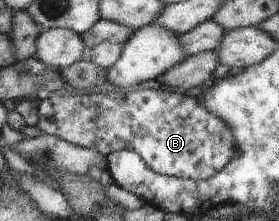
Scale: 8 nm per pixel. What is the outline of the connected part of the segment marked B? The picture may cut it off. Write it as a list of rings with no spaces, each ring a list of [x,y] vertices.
[[[157,85],[149,89],[135,89],[130,93],[116,92],[110,88],[84,91],[68,87],[41,101],[40,118],[37,127],[44,134],[61,137],[83,148],[97,149],[107,157],[120,150],[137,151],[155,172],[175,178],[207,180],[219,174],[235,154],[235,143],[231,131],[227,129],[228,123],[219,119],[219,115],[207,111],[200,97],[188,96],[179,90],[169,93],[165,89],[157,89]]]

